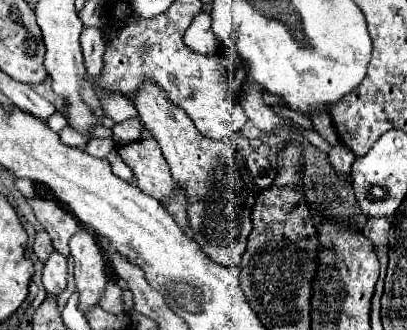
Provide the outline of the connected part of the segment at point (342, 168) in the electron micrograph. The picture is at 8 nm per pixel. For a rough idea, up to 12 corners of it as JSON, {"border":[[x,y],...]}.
{"border":[[335,144],[329,160],[337,174],[349,174],[355,160],[347,146]]}

